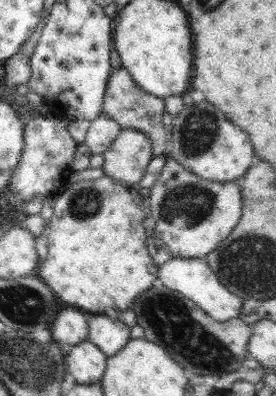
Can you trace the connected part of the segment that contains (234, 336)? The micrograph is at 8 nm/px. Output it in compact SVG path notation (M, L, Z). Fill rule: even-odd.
M152 285L152 288L140 293L132 308L138 314L138 324L144 328L144 338L162 346L189 375L232 375L245 368L243 362L249 351L251 325L240 316L226 322L214 320L192 300L164 285L160 288Z

